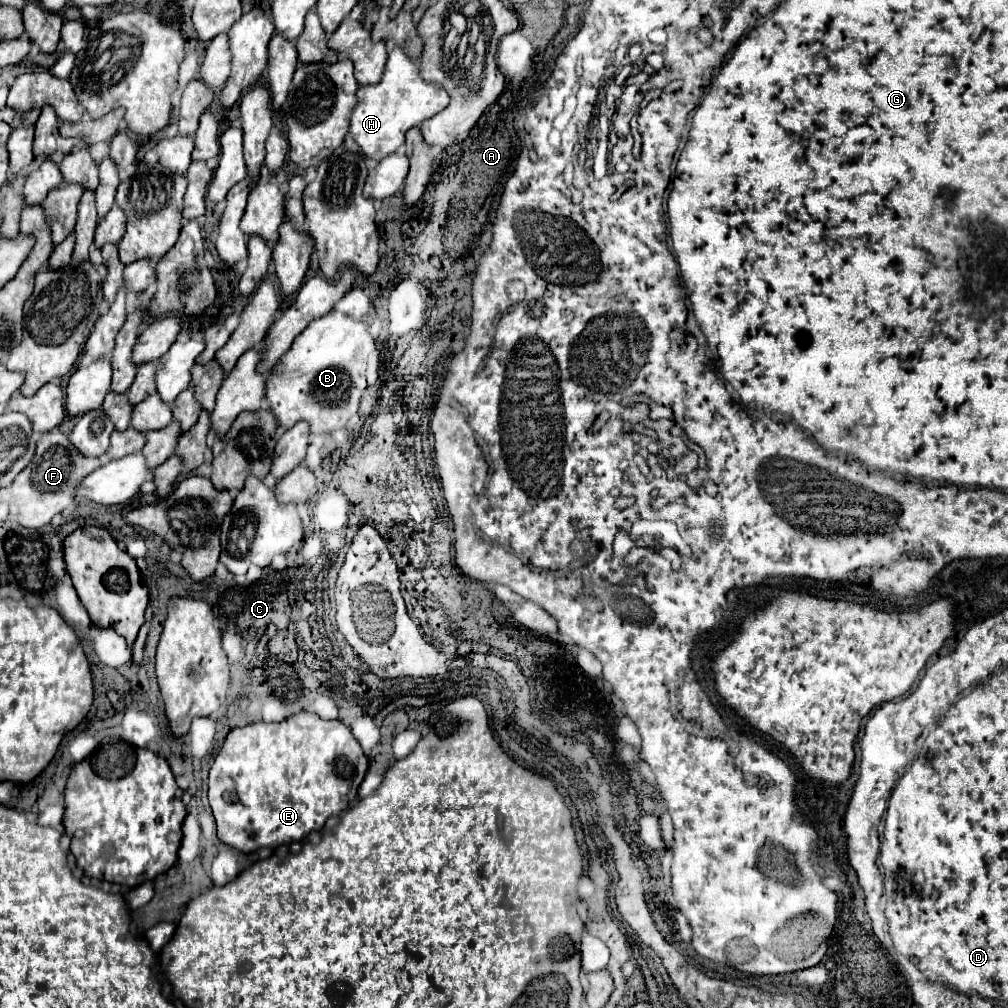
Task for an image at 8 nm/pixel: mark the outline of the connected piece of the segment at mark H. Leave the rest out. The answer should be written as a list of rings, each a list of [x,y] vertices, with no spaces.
[[[392,46],[388,52],[382,80],[374,86],[360,86],[356,98],[358,102],[352,108],[348,132],[360,146],[360,152],[376,162],[398,152],[404,146],[404,134],[410,128],[420,126],[424,120],[442,112],[450,102],[450,96],[442,86],[424,82],[420,78],[418,60],[410,60],[398,46]]]

